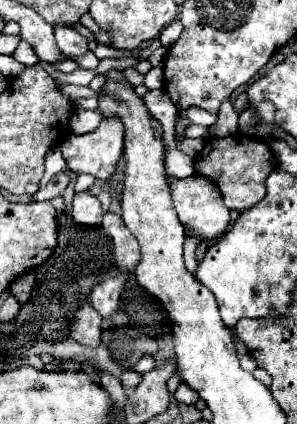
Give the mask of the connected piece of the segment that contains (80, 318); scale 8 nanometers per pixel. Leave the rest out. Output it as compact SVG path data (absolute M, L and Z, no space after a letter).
M84 304L78 308L78 312L72 316L70 324L70 336L86 346L98 346L100 344L100 322L102 316L90 308L90 304Z

